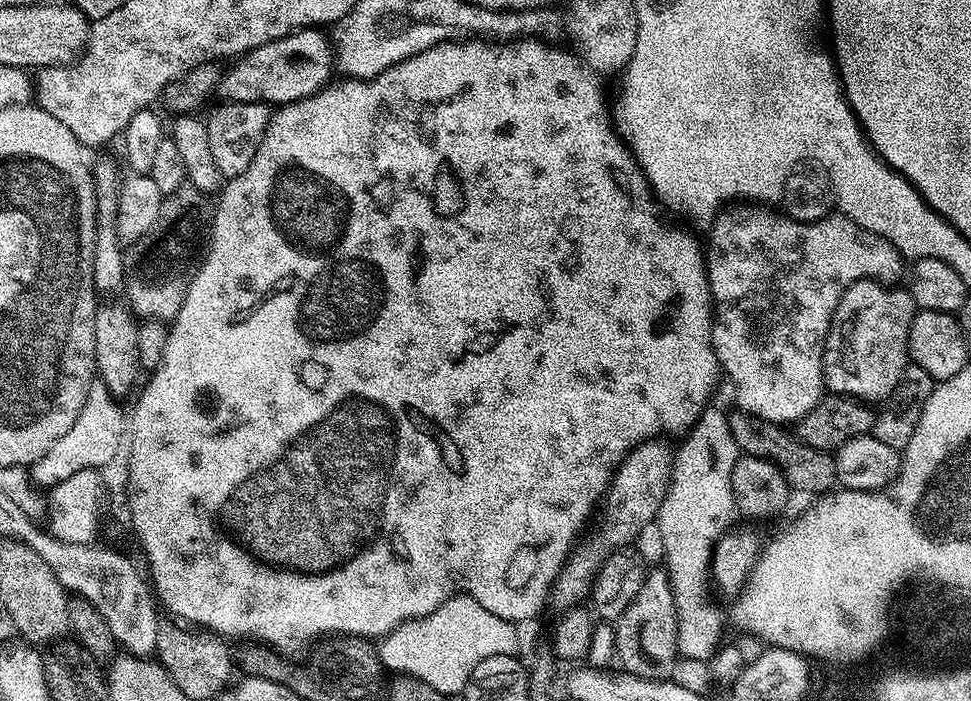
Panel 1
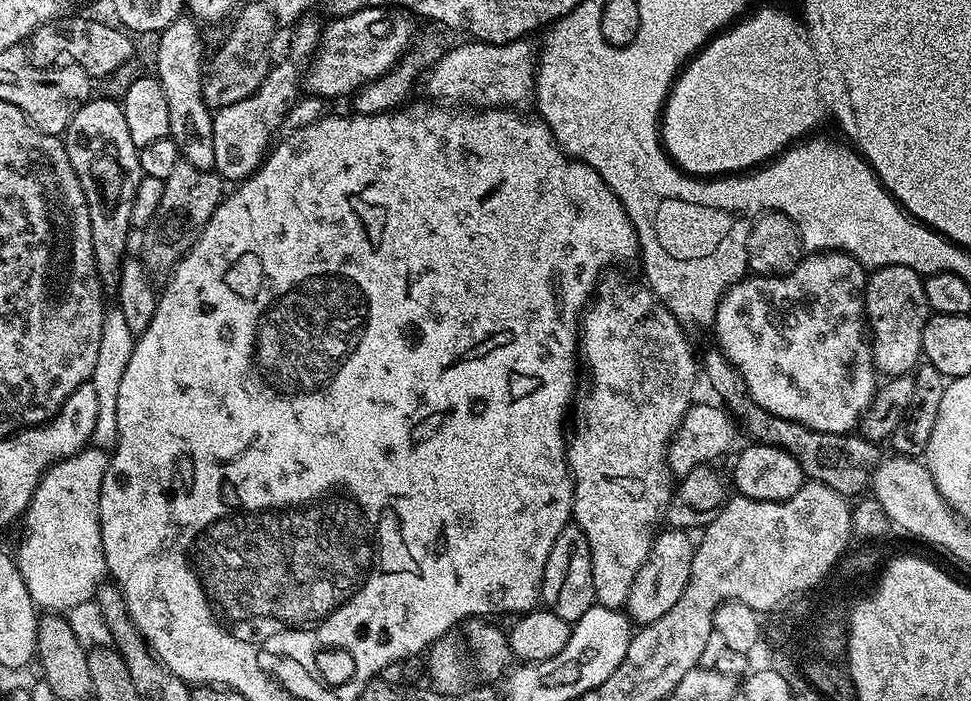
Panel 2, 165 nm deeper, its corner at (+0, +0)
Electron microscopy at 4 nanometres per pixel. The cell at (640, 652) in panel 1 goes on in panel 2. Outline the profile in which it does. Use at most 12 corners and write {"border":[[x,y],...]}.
{"border":[[665,527],[630,586],[626,612],[643,626],[686,590],[696,544]]}

